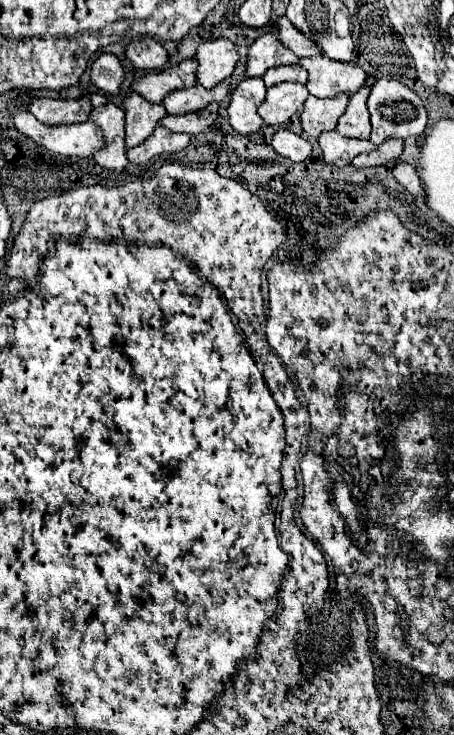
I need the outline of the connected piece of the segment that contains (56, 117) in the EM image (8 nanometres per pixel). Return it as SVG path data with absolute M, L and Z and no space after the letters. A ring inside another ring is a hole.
M88 93L80 99L34 99L26 111L30 111L40 123L56 125L74 125L90 119L92 107L106 105L108 97L102 93Z

